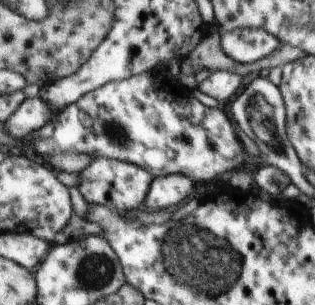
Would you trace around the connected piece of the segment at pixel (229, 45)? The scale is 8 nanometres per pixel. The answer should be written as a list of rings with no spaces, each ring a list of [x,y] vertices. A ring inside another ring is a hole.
[[[243,28],[221,32],[222,50],[239,63],[253,63],[274,52],[281,41],[263,28]]]

